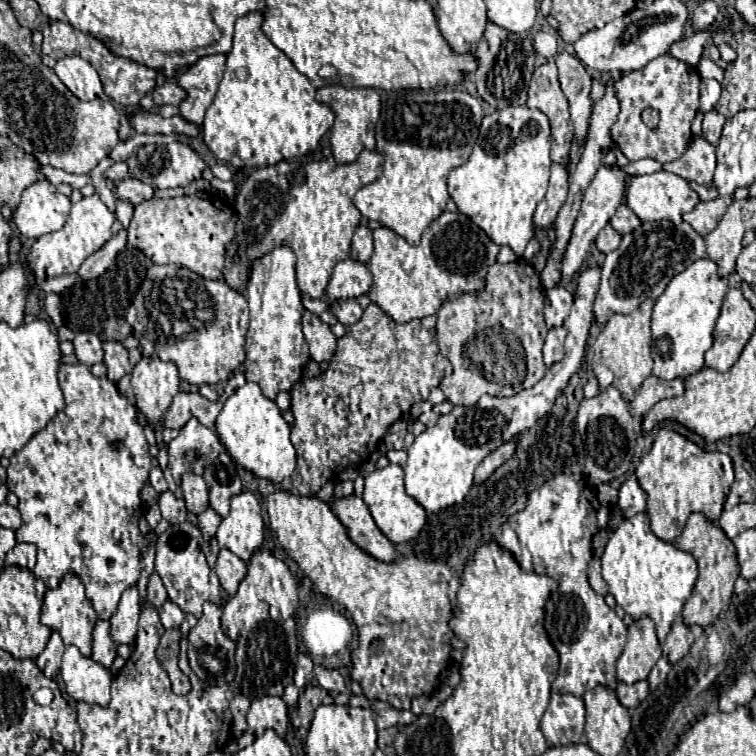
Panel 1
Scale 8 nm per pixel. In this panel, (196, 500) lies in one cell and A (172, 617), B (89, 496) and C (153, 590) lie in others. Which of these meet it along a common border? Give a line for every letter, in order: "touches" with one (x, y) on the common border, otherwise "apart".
A: apart
B: apart
C: apart

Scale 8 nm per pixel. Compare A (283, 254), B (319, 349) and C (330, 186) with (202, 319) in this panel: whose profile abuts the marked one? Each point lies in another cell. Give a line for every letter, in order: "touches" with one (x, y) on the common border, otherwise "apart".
A: touches (247, 329)
B: apart
C: touches (231, 287)

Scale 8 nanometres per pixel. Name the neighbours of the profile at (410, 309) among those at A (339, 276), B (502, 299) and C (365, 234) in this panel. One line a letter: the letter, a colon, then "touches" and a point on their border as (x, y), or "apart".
A: touches (372, 277)
B: touches (466, 292)
C: touches (373, 247)

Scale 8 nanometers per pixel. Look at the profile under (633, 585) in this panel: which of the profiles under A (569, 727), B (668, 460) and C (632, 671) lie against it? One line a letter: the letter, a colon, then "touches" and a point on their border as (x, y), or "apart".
A: apart
B: touches (654, 533)
C: touches (654, 627)

